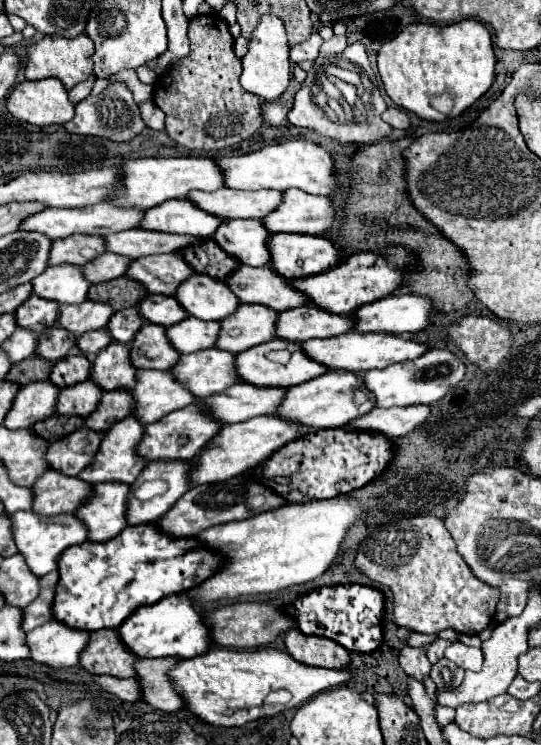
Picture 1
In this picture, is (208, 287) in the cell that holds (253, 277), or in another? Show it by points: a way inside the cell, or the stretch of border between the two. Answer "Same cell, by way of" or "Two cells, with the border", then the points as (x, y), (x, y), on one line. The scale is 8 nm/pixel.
Two cells, with the border (226, 281), (226, 284), (228, 284), (230, 290), (233, 290), (234, 294), (238, 295), (241, 304)

